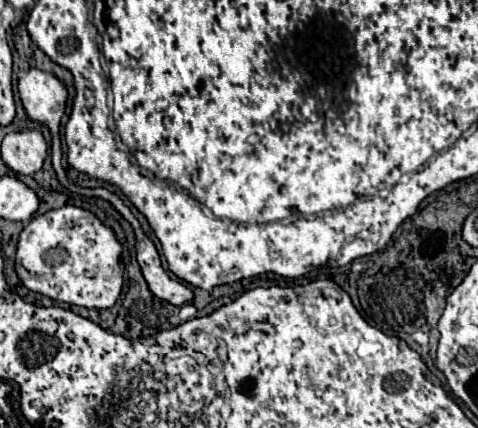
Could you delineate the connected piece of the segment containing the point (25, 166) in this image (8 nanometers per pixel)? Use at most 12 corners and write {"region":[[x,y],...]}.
{"region":[[38,129],[2,141],[2,159],[22,175],[42,169],[48,145]]}

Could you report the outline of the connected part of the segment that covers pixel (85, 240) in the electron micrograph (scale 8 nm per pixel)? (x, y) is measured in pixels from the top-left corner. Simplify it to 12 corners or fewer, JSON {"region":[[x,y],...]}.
{"region":[[64,205],[20,233],[20,281],[80,307],[114,307],[122,243]]}

